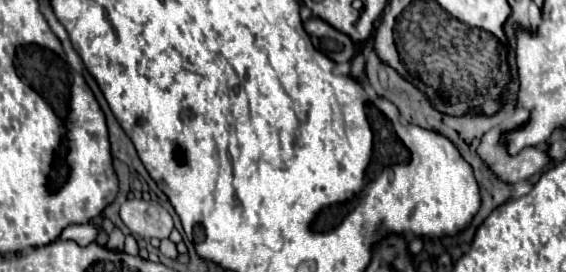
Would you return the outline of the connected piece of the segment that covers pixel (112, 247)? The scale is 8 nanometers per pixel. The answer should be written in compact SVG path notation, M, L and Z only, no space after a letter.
M115 227L115 229L113 229L113 233L109 235L107 249L109 249L109 251L117 251L117 253L121 253L121 251L123 251L123 241L125 241L123 233L121 233L121 231Z

